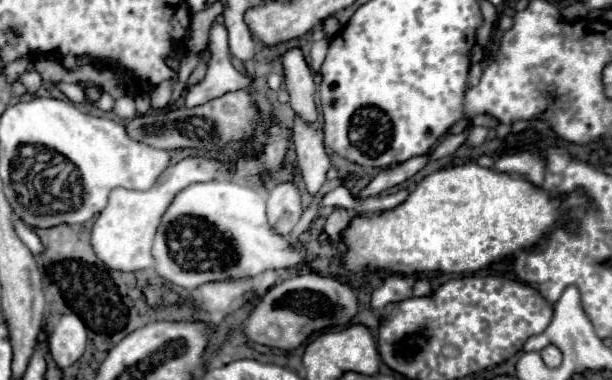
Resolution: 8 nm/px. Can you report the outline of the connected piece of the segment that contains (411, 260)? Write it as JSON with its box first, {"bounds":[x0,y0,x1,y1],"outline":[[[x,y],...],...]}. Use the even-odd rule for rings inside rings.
{"bounds":[343,162,559,272],"outline":[[[469,162],[469,164],[463,164],[463,166],[453,166],[453,168],[447,168],[447,170],[439,170],[439,172],[431,174],[431,176],[427,176],[425,180],[421,180],[415,186],[415,190],[411,192],[411,196],[401,206],[397,206],[397,208],[393,208],[389,212],[383,212],[379,216],[353,218],[347,232],[343,232],[343,236],[345,236],[345,268],[349,268],[353,272],[361,272],[363,268],[369,268],[369,270],[395,268],[395,272],[433,272],[433,270],[439,270],[439,272],[477,272],[477,270],[489,266],[489,262],[511,256],[519,248],[529,248],[529,246],[537,244],[547,232],[551,232],[555,228],[555,222],[559,218],[557,206],[559,206],[557,200],[551,200],[551,196],[547,196],[541,188],[533,186],[529,180],[511,178],[509,174],[495,172],[491,168],[483,168],[483,166],[475,164],[475,162]]]}

